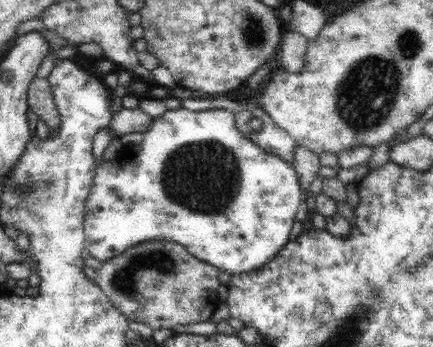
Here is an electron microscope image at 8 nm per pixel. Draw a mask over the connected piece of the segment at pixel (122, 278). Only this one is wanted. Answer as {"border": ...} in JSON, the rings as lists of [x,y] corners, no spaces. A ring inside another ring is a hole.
{"border":[[[149,241],[140,242],[140,245],[131,247],[119,256],[103,262],[102,267],[97,270],[94,282],[129,322],[146,323],[154,331],[156,329],[172,330],[177,325],[209,321],[219,304],[218,289],[221,284],[218,280],[218,273],[216,267],[192,256],[183,245],[173,241]]]}

